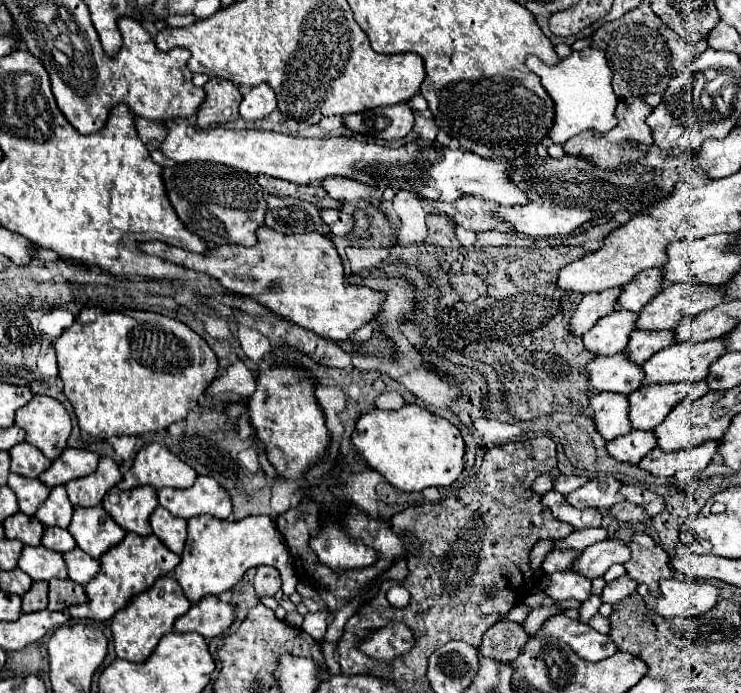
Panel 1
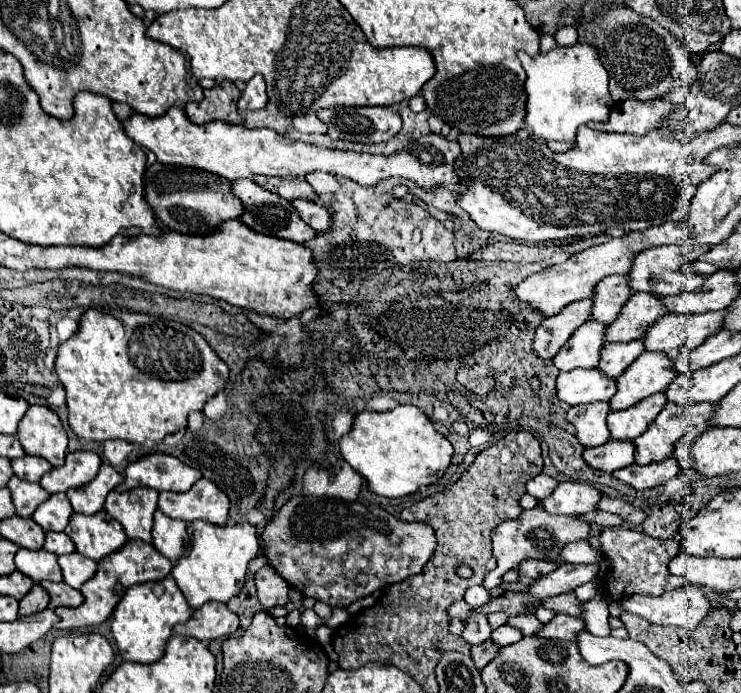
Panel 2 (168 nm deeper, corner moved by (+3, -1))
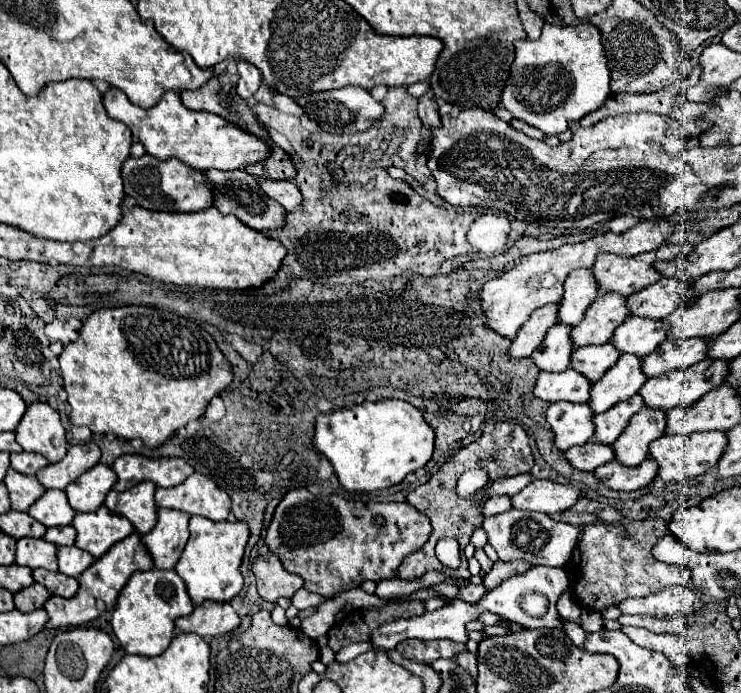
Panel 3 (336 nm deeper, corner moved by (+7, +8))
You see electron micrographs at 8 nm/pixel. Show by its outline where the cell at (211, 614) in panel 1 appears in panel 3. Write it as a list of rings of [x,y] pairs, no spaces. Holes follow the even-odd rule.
[[[212,600],[198,604],[194,612],[184,618],[176,618],[176,628],[180,632],[194,632],[202,638],[212,638],[212,636],[230,632],[238,624],[240,624],[240,618],[228,602],[220,604]]]

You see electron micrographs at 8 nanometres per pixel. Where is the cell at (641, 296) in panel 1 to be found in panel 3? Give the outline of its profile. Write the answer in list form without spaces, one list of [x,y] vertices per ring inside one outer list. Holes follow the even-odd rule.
[[[586,268],[574,270],[564,284],[558,322],[570,324],[570,326],[580,324],[580,318],[584,318],[588,304],[596,300],[598,292],[600,290],[596,288],[596,280],[592,280],[592,270],[586,270]]]

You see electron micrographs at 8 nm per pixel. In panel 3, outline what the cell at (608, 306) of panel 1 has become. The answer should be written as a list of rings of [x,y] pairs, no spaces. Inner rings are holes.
[[[548,304],[544,308],[538,308],[512,340],[512,346],[508,350],[510,356],[514,358],[532,356],[532,352],[540,346],[540,340],[544,340],[544,334],[548,334],[548,328],[556,324],[558,308],[560,308],[558,304]]]

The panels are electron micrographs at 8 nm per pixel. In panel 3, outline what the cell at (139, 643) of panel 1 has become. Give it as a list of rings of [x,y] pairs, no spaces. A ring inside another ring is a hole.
[[[152,568],[148,572],[134,572],[130,576],[126,588],[120,590],[110,622],[120,646],[128,654],[158,656],[168,648],[174,636],[174,620],[188,616],[192,610],[194,604],[186,592],[182,578],[174,570]]]

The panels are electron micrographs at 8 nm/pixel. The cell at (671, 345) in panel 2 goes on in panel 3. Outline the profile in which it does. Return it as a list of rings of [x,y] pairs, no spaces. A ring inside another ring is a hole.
[[[630,316],[614,332],[612,344],[622,354],[648,356],[664,342],[664,320],[644,320],[642,316]]]

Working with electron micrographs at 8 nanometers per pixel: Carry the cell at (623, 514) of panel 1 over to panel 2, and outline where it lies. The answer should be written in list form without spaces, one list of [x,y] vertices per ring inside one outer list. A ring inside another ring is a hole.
[[[590,511],[580,515],[580,519],[588,521],[588,523],[596,523],[600,527],[618,527],[624,523],[624,519],[620,515],[612,515],[612,513],[604,513],[604,511]]]

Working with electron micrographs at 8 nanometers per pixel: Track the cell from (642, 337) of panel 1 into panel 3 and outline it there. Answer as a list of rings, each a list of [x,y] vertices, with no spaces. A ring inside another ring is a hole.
[[[600,344],[600,346],[584,346],[576,348],[572,354],[572,368],[582,372],[590,382],[596,382],[604,376],[608,368],[612,368],[618,360],[620,352],[612,348],[612,344]]]

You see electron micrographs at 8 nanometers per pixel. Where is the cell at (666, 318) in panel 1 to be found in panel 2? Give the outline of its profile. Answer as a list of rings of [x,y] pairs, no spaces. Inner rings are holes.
[[[632,293],[616,321],[606,327],[606,341],[626,343],[644,337],[644,329],[648,329],[648,325],[652,325],[656,317],[664,315],[660,301],[660,297],[652,297],[648,293]]]

